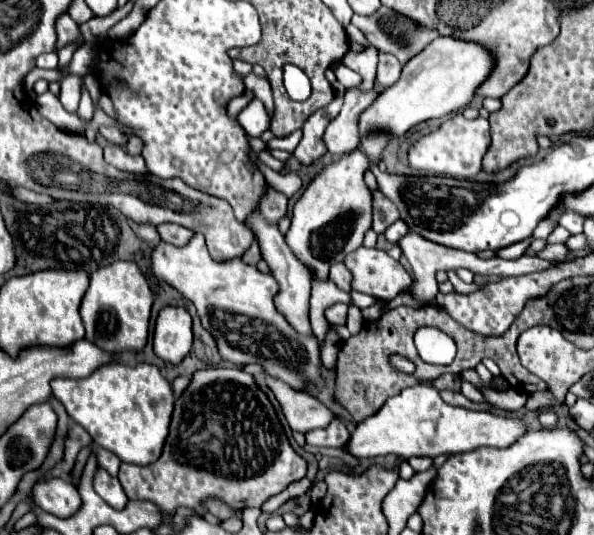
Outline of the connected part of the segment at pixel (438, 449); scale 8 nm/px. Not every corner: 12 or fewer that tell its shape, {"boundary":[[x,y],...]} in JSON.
{"boundary":[[426,383],[358,423],[354,457],[506,449],[526,423]]}

